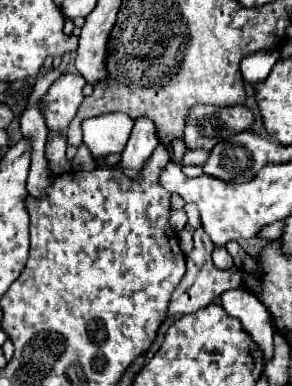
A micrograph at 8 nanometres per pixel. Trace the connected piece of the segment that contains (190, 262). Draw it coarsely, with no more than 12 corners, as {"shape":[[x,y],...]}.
{"shape":[[193,232],[187,274],[171,296],[169,316],[193,314],[229,288],[237,268],[219,270],[213,242]]}

